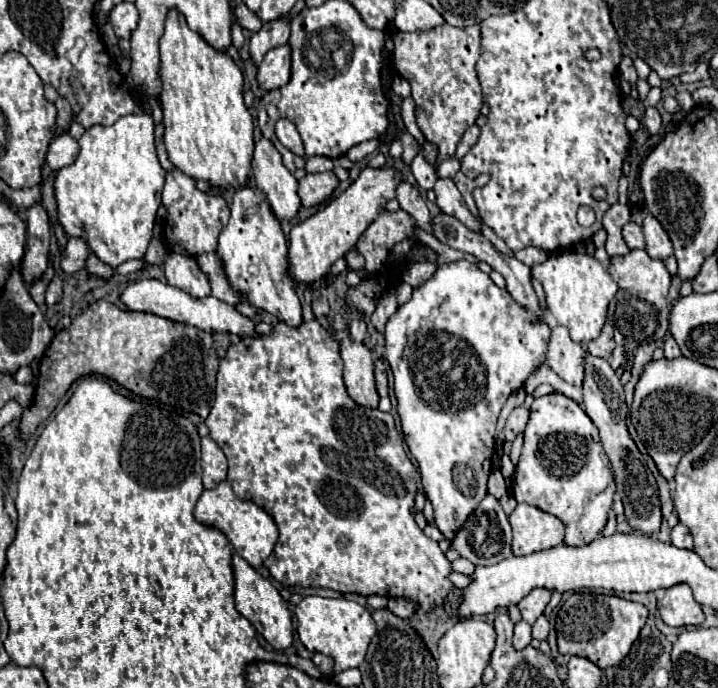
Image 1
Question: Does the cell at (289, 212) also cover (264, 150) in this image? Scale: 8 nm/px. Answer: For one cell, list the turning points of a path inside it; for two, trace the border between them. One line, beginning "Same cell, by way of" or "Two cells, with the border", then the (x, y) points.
Same cell, by way of (285, 178)

